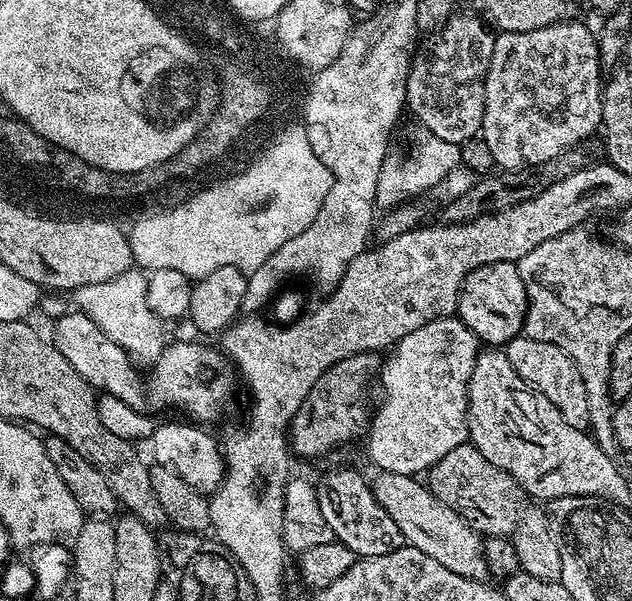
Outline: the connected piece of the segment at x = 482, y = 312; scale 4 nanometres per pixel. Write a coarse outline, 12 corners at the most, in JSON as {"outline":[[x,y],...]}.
{"outline":[[514,261],[471,271],[456,315],[484,345],[520,335],[527,291]]}

